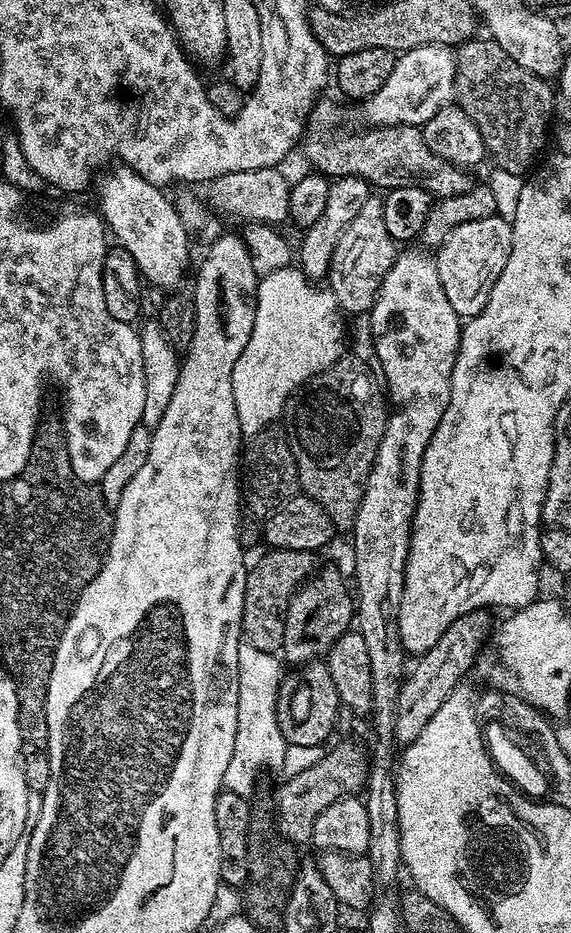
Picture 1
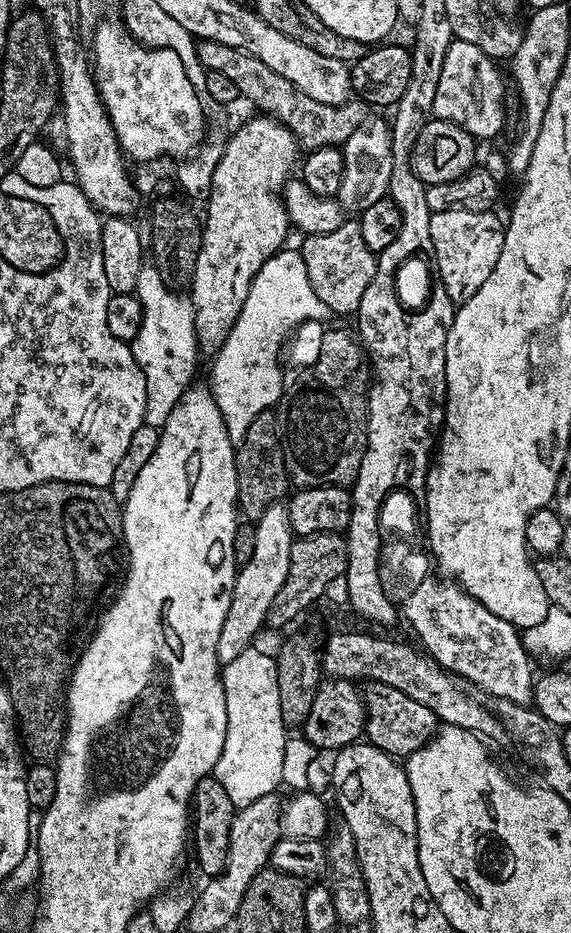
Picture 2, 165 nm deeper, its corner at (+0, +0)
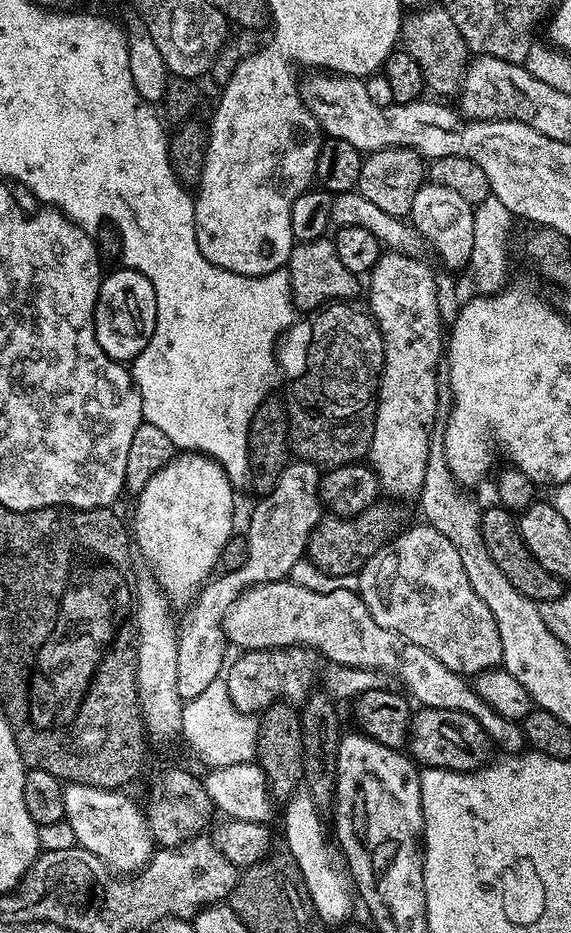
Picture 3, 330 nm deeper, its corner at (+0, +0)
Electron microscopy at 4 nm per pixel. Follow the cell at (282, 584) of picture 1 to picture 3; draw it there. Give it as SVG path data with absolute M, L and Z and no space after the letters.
M373 506L362 514L347 518L322 518L308 539L306 558L320 571L330 576L354 575L385 544L397 535L400 520L392 508Z

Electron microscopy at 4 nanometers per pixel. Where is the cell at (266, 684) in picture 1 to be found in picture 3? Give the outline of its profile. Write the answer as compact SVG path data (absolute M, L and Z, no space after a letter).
M221 679L212 682L195 700L187 701L183 708L182 738L208 763L209 769L253 763L257 759L259 732L259 719L251 713L242 712L232 703L228 697L227 687Z

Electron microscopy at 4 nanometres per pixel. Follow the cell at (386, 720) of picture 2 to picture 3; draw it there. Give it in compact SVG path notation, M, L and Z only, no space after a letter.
M423 706L415 709L406 750L419 767L449 769L452 772L475 771L487 761L488 748L487 734L470 714Z

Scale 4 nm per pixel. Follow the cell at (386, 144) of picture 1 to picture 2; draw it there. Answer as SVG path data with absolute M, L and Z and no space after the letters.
M201 40L196 45L196 52L204 69L230 78L230 82L234 82L234 86L238 86L241 97L245 101L248 99L256 107L257 113L271 116L273 120L286 126L286 130L290 130L290 134L294 136L301 149L343 146L346 138L350 138L350 134L354 134L354 130L358 130L358 126L366 118L366 108L363 103L314 102L314 98L306 98L306 94L302 94L302 90L298 90L298 86L294 86L294 82L286 82L286 78L282 78L282 74L270 70L270 66L266 66L266 62L258 62L258 58L254 58L234 46L222 46L222 42Z

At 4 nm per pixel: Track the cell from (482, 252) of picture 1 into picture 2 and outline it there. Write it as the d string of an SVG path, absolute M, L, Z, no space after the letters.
M451 208L432 213L430 238L434 242L436 269L453 305L465 304L470 298L474 298L474 294L478 294L482 282L490 278L494 262L498 262L498 254L502 254L506 224L496 215L495 211L475 212L465 208Z

